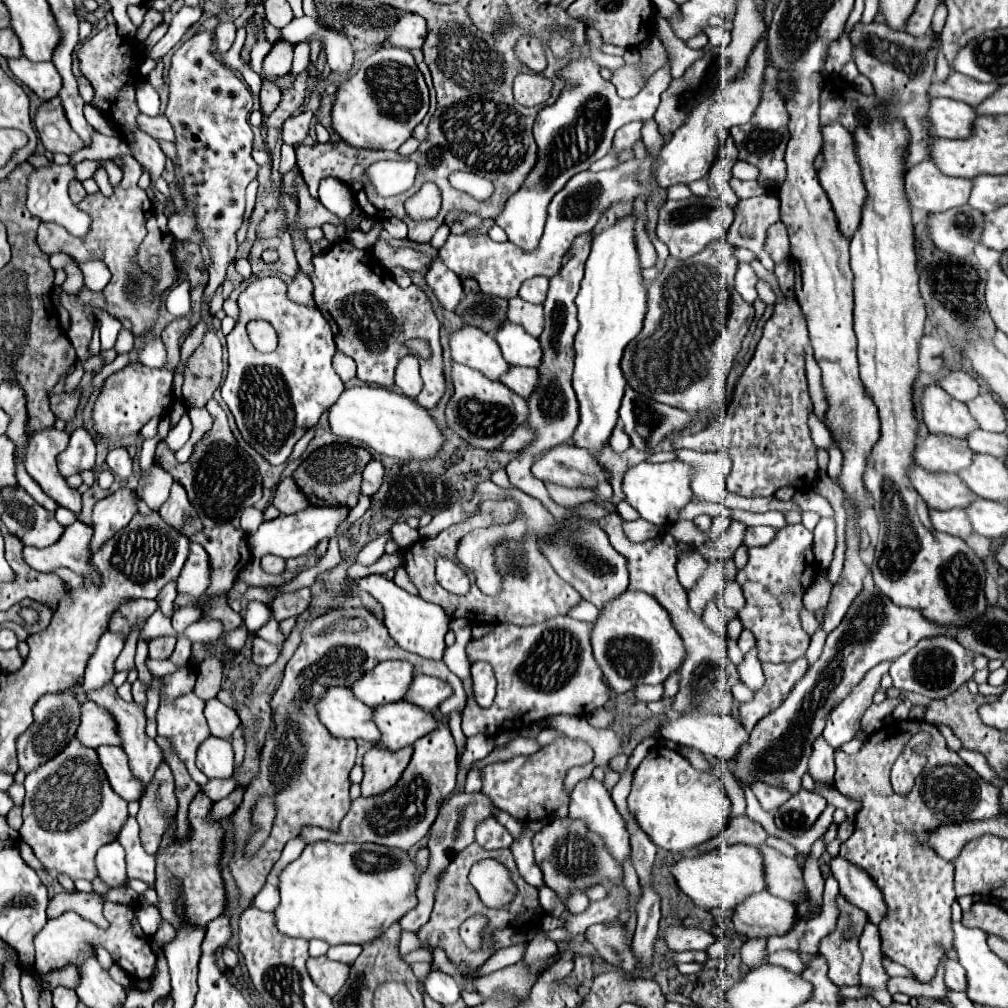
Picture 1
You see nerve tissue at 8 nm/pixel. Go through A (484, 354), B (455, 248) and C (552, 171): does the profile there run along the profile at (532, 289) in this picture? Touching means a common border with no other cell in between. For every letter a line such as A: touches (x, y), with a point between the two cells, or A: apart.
A: apart
B: touches (532, 277)
C: apart

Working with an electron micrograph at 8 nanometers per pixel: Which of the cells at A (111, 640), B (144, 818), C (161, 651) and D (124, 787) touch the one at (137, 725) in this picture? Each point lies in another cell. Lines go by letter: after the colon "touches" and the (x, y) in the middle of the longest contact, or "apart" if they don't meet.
A: touches (98, 687)
B: touches (154, 774)
C: apart
D: touches (130, 768)

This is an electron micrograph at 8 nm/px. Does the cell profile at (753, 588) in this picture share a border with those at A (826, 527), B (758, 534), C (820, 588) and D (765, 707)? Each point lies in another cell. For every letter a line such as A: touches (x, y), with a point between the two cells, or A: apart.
A: touches (812, 550)
B: touches (765, 543)
C: touches (805, 593)
D: touches (782, 662)

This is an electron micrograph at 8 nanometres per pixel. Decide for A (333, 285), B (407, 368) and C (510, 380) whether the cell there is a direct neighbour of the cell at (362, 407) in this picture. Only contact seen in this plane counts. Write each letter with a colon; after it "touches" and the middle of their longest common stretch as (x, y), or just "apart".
A: touches (378, 385)
B: touches (406, 395)
C: apart

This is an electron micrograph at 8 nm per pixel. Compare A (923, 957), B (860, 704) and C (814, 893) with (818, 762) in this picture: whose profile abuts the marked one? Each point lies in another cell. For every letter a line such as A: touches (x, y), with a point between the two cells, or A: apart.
A: touches (835, 766)
B: touches (827, 743)
C: apart

